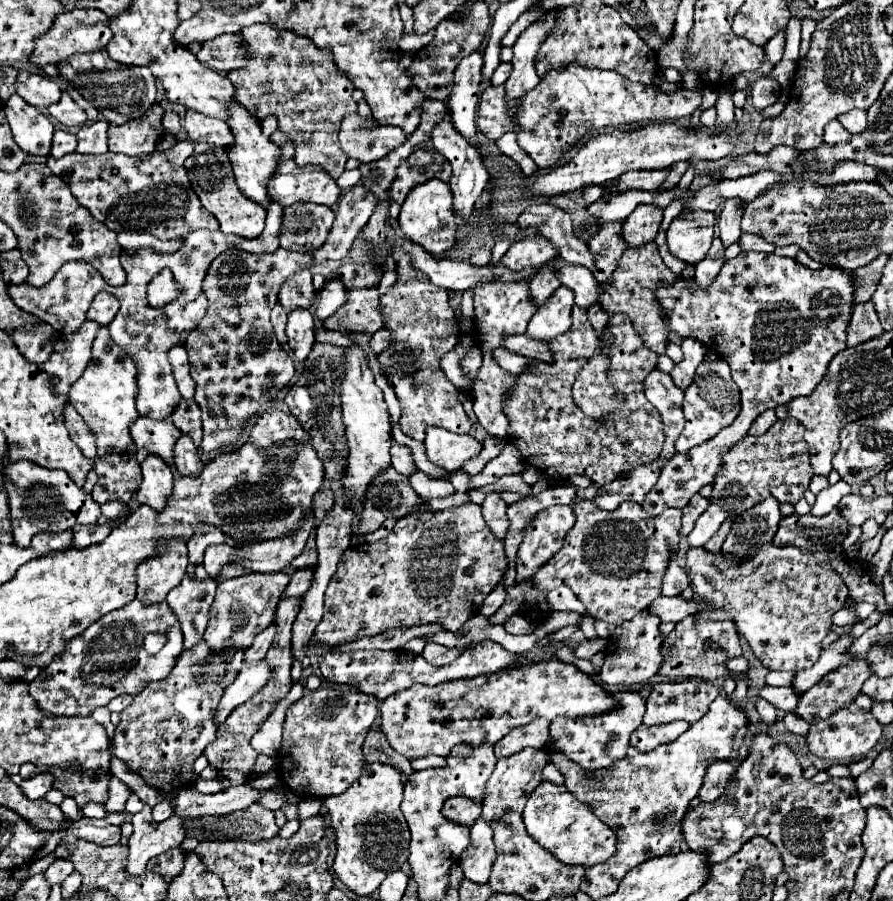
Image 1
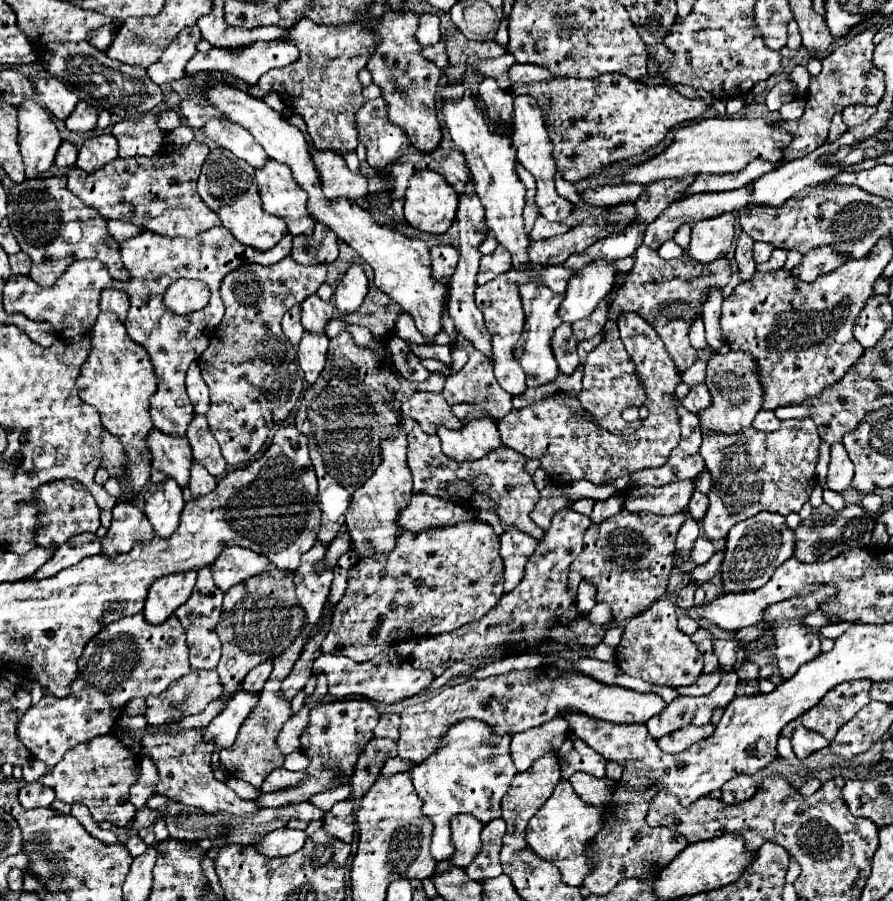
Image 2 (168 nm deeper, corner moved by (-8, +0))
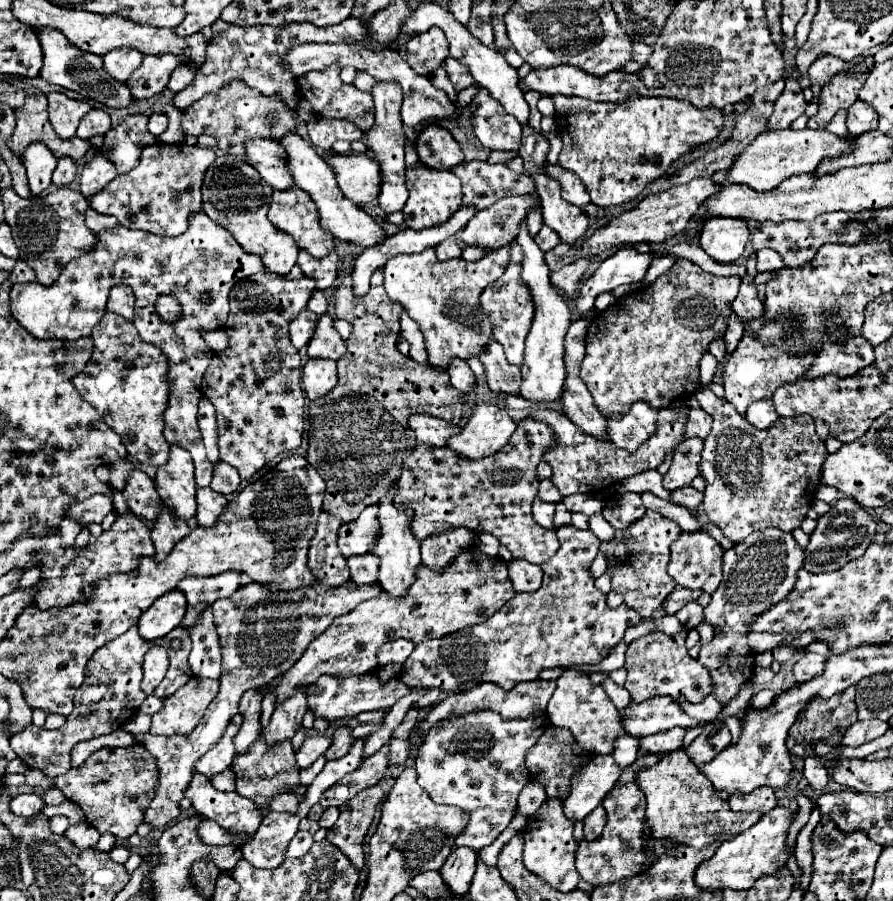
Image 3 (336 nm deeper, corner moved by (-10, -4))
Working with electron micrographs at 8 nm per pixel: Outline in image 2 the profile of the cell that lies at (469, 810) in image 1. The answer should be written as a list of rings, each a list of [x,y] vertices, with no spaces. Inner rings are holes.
[[[458,814],[450,822],[452,828],[452,838],[454,838],[454,864],[466,868],[472,858],[480,852],[480,832],[482,832],[482,822],[470,814]]]

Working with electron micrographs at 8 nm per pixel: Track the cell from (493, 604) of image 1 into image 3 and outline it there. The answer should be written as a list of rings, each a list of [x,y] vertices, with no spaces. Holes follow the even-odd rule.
[[[510,560],[508,572],[516,592],[536,592],[542,584],[542,568],[536,564],[528,564],[524,560]]]

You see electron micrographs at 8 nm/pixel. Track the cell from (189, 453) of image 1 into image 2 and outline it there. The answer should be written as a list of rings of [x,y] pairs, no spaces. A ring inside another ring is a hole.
[[[192,462],[190,466],[190,482],[188,482],[192,496],[200,496],[204,492],[212,492],[212,488],[216,486],[216,478],[200,464],[200,462]]]

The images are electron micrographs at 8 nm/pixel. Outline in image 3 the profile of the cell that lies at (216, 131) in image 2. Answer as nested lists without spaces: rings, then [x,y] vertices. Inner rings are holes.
[[[248,140],[246,160],[264,176],[264,180],[276,190],[288,190],[294,186],[292,174],[286,168],[286,150],[272,140]]]

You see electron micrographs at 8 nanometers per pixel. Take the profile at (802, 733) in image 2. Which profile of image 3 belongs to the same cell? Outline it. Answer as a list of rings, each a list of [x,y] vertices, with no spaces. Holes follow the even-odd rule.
[[[808,756],[804,760],[804,770],[802,772],[804,772],[804,778],[808,780],[808,784],[810,784],[810,788],[814,792],[822,792],[826,788],[828,770],[826,770],[826,766],[820,760],[816,760],[814,756]]]

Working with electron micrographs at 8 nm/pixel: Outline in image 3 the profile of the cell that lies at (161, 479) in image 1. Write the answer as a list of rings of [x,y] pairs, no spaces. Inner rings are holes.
[[[164,508],[162,514],[158,516],[158,520],[154,522],[154,530],[152,530],[152,542],[156,548],[154,560],[162,562],[170,554],[174,544],[180,542],[182,538],[186,538],[188,534],[190,534],[188,524],[182,520],[176,520],[174,514],[168,508]]]

